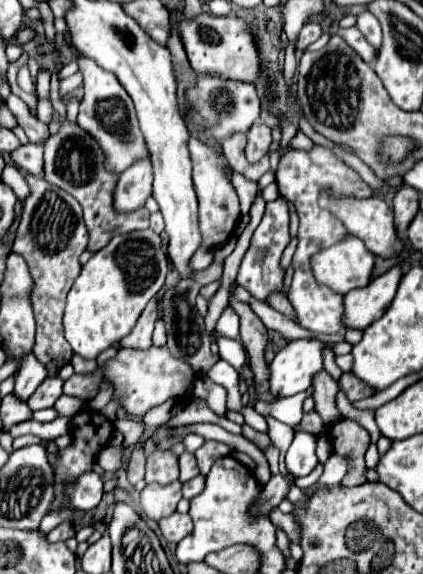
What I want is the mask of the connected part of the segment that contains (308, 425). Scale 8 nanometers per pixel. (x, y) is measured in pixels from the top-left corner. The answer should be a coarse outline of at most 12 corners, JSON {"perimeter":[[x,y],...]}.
{"perimeter":[[305,415],[293,431],[313,431],[319,433],[323,427],[319,415]]}

